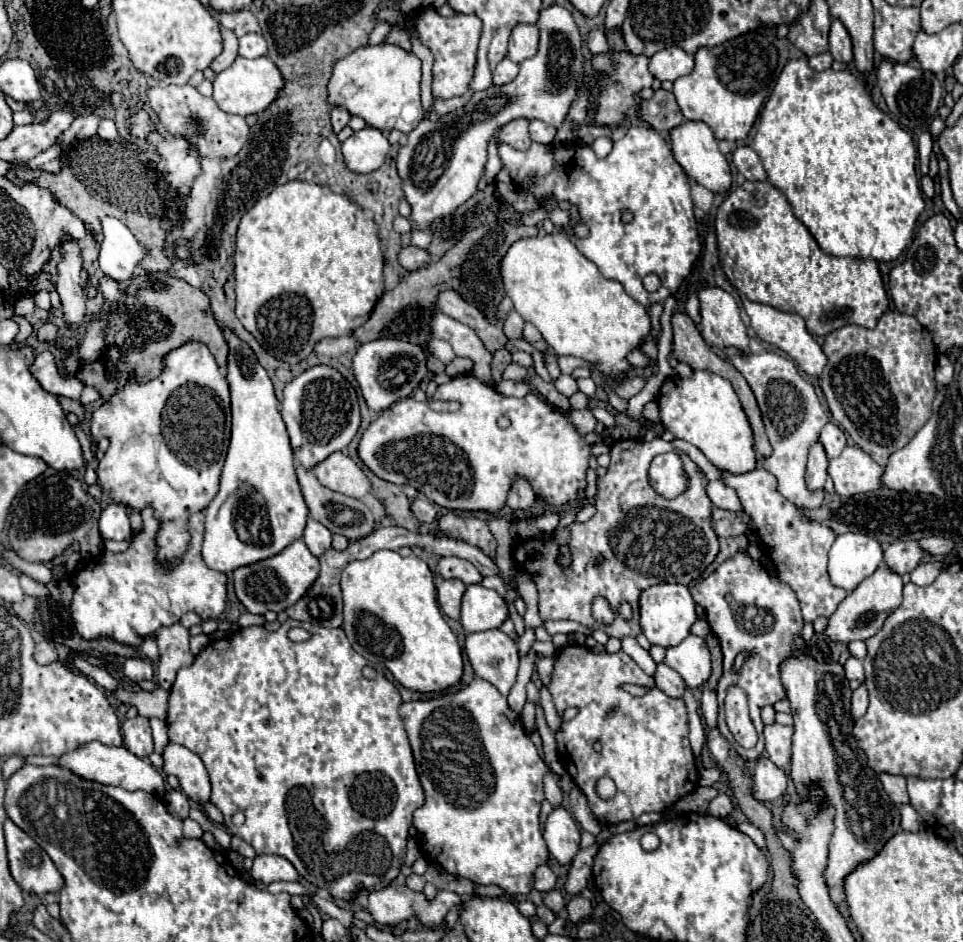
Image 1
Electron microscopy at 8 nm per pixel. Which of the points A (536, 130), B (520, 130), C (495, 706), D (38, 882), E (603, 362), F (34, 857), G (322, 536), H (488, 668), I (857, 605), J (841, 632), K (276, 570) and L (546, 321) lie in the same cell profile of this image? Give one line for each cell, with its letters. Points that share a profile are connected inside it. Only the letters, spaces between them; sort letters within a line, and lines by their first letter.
A
B
C
D F
E L
G
H
I J
K

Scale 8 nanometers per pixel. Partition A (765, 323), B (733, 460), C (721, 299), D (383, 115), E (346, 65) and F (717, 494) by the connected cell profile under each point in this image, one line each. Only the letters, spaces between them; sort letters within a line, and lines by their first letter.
A
B
C
D E
F

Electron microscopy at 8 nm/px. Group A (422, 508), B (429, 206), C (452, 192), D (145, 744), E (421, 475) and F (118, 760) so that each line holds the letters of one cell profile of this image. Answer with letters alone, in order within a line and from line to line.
A
B C
D
E
F

